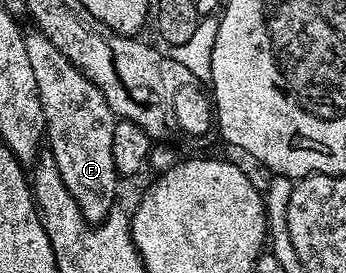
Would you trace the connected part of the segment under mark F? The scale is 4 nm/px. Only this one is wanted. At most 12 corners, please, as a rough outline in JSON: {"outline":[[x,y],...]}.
{"outline":[[44,33],[24,42],[46,145],[87,221],[117,204],[118,118]]}

